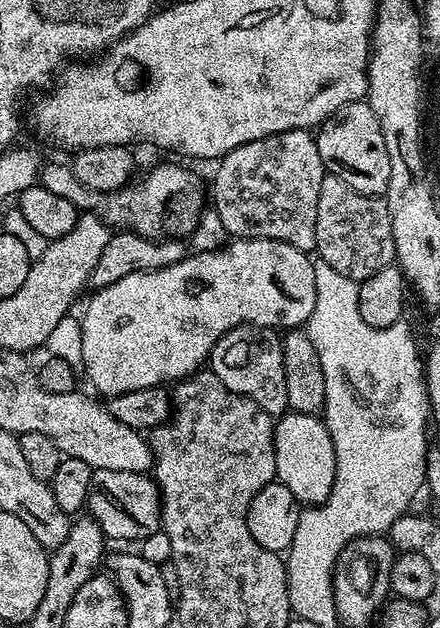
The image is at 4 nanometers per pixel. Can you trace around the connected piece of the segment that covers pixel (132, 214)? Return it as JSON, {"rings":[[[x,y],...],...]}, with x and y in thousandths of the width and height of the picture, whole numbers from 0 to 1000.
{"rings":[[[102,260],[91,271],[89,298],[150,315],[177,334],[218,339],[239,357],[264,366],[311,369],[343,382],[418,382],[434,377],[450,360],[455,342],[468,333],[468,299],[427,268],[409,261],[364,261],[327,282],[302,285],[264,306],[216,306],[173,287],[161,266]]]}

